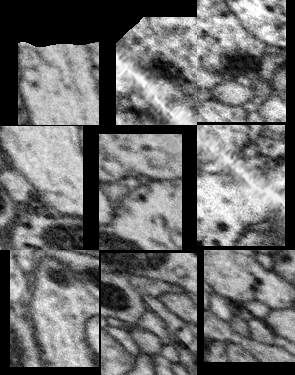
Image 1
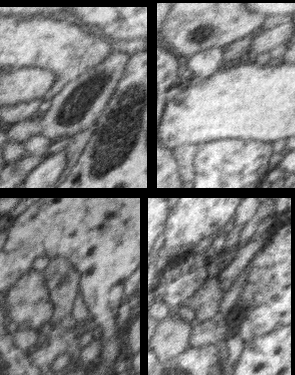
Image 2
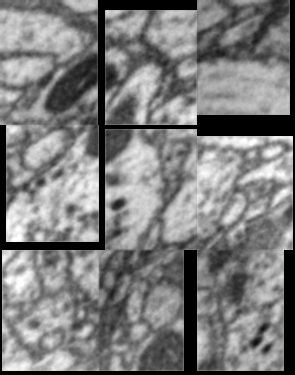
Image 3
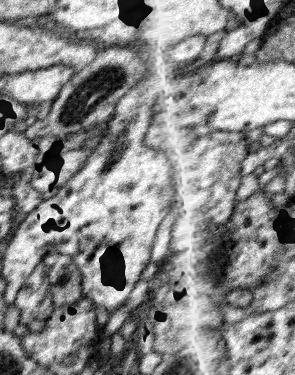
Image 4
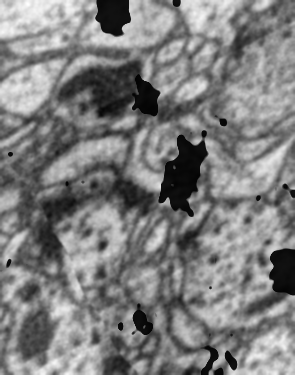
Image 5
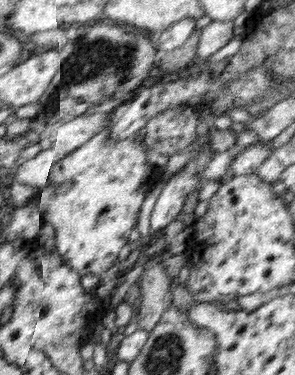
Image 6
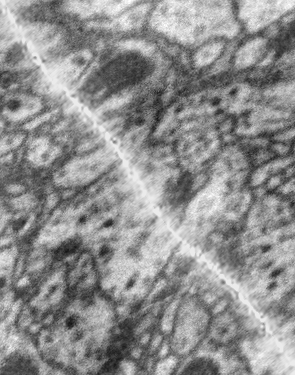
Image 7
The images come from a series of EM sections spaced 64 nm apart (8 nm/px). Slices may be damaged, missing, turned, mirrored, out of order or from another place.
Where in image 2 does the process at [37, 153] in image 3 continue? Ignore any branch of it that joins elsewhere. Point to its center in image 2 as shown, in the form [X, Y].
[48, 174]

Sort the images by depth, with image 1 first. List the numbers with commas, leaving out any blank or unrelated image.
1, 2, 3, 4, 7, 6, 5

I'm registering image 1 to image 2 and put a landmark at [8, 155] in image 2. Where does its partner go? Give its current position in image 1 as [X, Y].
[173, 346]

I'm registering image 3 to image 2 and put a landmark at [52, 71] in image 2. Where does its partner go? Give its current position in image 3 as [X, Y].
[43, 58]

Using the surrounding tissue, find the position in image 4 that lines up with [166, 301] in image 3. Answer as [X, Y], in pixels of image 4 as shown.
[181, 328]

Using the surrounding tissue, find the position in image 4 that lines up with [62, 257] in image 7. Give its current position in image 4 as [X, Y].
[41, 259]

